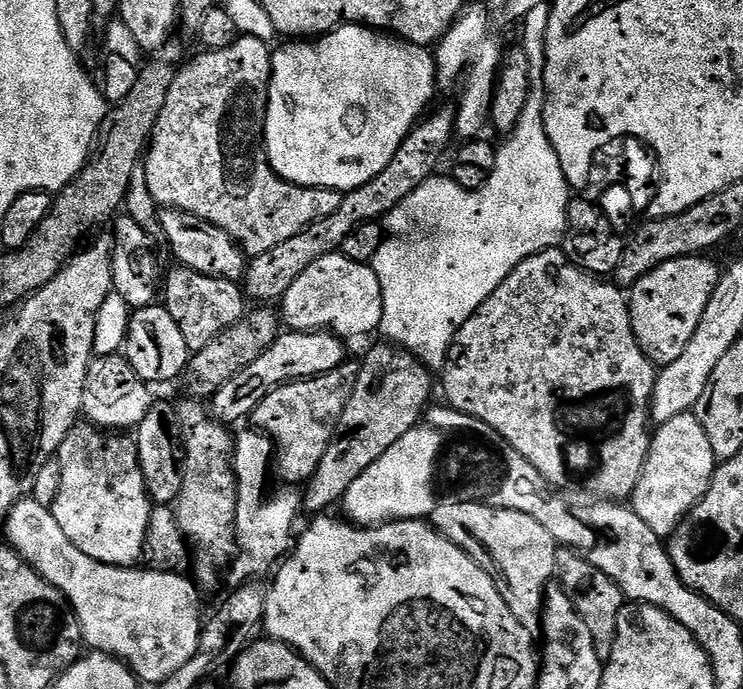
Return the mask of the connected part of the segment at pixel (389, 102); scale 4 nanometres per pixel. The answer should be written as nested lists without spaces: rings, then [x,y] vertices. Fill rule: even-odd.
[[[346,24],[335,28],[333,32],[325,32],[323,36],[305,39],[303,42],[284,42],[272,53],[272,77],[268,83],[268,109],[264,112],[264,149],[268,152],[268,161],[272,169],[291,184],[303,188],[333,188],[336,192],[347,194],[358,186],[366,186],[386,166],[390,166],[390,158],[398,154],[398,146],[411,134],[418,121],[425,115],[432,95],[438,92],[436,78],[435,55],[423,44],[412,44],[409,40],[401,40],[395,34],[367,27],[363,24]]]

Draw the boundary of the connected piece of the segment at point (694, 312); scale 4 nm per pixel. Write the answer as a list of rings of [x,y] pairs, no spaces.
[[[701,254],[667,260],[632,285],[628,296],[630,322],[634,338],[651,364],[663,366],[675,362],[682,358],[682,350],[690,346],[690,338],[694,338],[694,330],[702,322],[706,302],[710,302],[722,275],[721,265],[708,258]]]

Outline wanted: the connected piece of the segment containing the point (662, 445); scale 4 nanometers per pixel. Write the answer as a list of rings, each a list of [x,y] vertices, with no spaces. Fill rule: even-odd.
[[[692,412],[678,414],[678,418],[670,418],[670,422],[652,432],[652,444],[648,447],[642,478],[638,478],[638,486],[631,494],[630,507],[654,534],[671,537],[688,511],[706,494],[717,467],[718,461],[714,450],[710,450],[702,422],[698,422]]]

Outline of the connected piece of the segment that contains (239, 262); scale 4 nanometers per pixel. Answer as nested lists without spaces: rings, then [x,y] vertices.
[[[161,208],[163,243],[168,244],[170,251],[176,255],[175,263],[186,267],[191,272],[203,276],[213,276],[215,280],[243,281],[246,271],[244,249],[237,244],[226,230],[198,218],[194,214],[184,212],[180,208]]]

